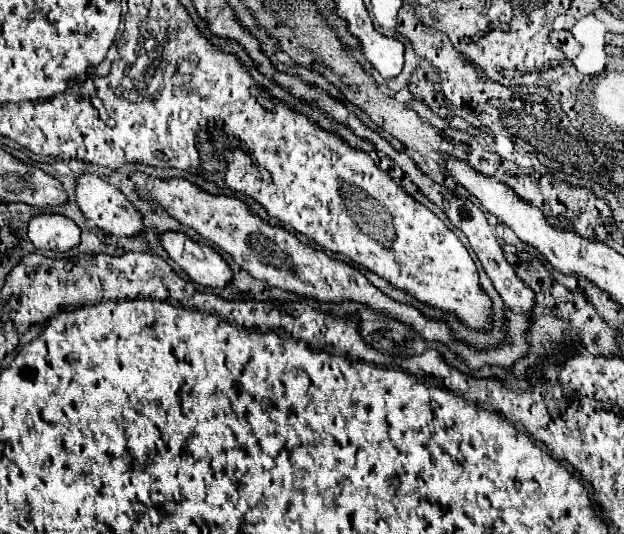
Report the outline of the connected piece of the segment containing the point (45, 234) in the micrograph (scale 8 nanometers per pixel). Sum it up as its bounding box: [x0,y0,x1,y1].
[28,214,80,252]

